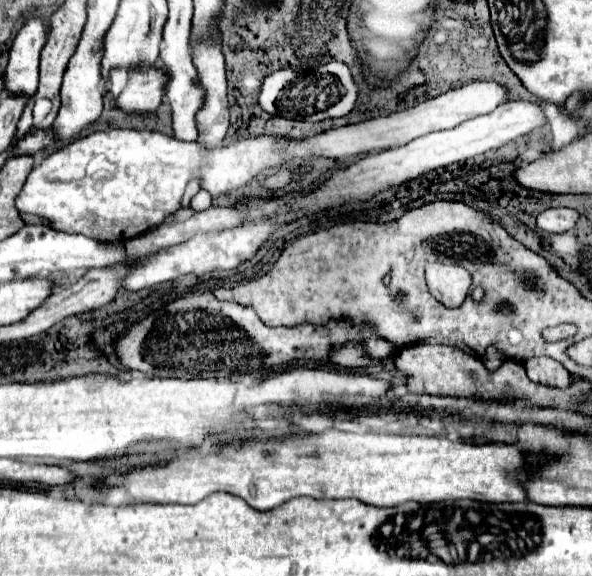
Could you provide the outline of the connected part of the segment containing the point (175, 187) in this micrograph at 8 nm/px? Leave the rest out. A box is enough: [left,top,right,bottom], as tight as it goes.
[17,82,505,244]

